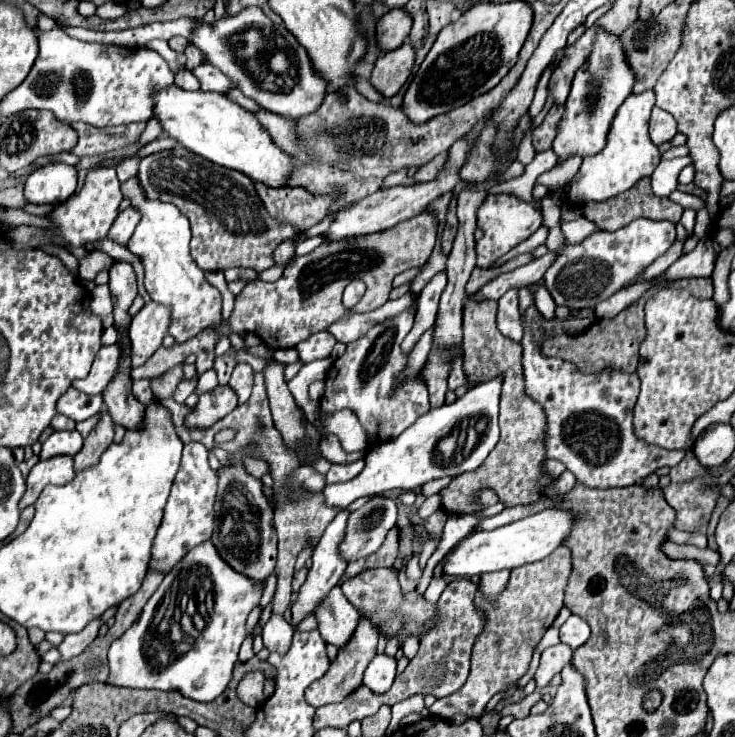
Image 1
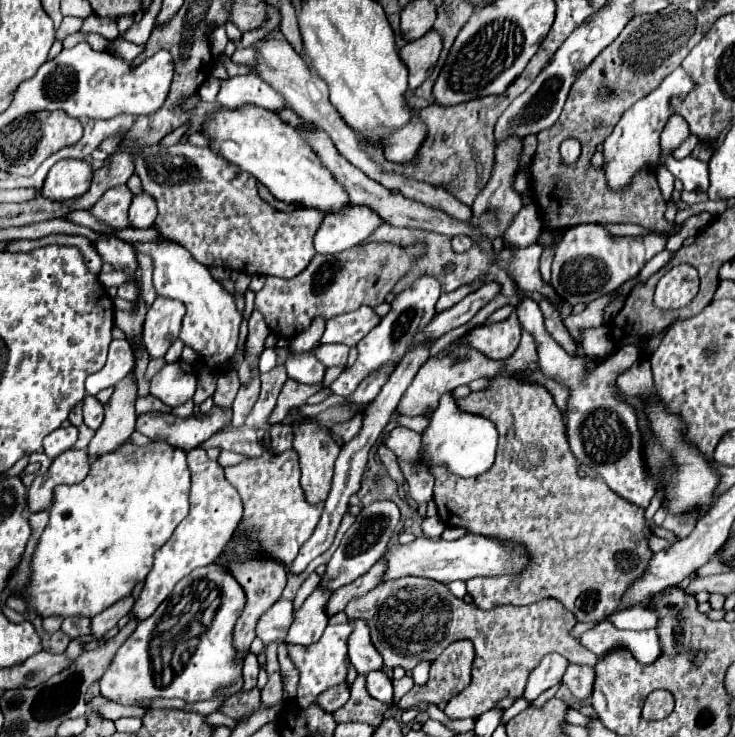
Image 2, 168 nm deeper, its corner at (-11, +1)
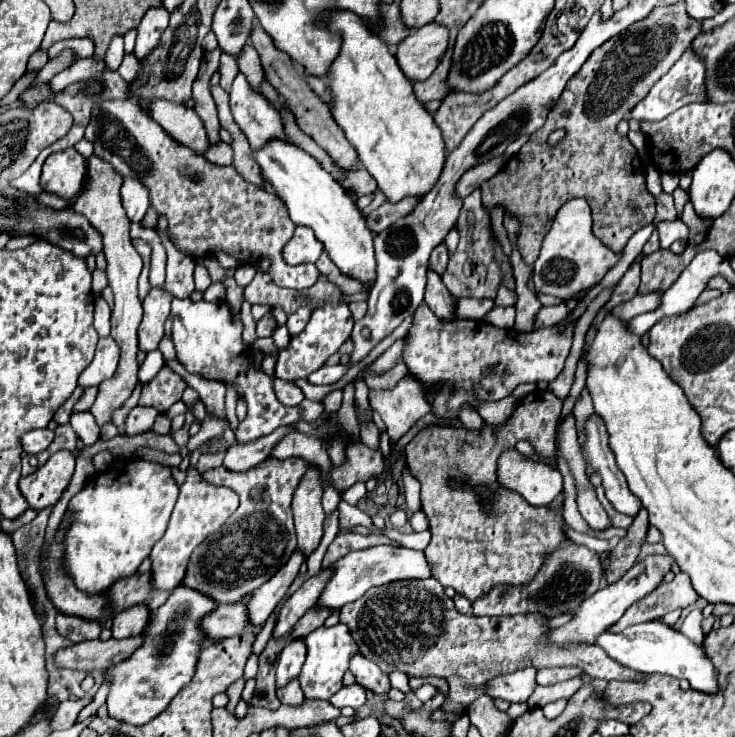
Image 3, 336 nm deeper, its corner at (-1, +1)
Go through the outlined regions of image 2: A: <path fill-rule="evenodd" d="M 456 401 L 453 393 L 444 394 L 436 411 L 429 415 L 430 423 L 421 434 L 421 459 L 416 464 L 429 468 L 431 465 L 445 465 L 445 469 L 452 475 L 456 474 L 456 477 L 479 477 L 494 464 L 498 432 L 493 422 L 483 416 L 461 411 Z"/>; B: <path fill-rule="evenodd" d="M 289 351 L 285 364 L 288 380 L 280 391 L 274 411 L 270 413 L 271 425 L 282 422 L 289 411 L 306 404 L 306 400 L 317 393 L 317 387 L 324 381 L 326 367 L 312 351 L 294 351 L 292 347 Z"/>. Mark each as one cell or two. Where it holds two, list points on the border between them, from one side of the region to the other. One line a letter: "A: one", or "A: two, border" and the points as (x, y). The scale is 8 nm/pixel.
A: one
B: two, border (288, 377), (303, 383), (317, 386)

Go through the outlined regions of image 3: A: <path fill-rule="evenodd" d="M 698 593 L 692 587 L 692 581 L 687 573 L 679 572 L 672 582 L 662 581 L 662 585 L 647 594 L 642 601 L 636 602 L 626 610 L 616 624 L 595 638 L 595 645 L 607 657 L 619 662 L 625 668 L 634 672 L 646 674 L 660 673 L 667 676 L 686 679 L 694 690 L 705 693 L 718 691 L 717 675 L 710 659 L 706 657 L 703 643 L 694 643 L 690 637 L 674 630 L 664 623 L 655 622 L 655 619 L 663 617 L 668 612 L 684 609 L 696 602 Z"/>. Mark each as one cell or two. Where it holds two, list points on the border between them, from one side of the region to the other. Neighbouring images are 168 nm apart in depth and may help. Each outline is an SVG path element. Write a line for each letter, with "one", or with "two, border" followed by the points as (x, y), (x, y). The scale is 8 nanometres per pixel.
A: two, border (654, 621), (649, 620), (636, 623), (618, 632), (607, 630)

